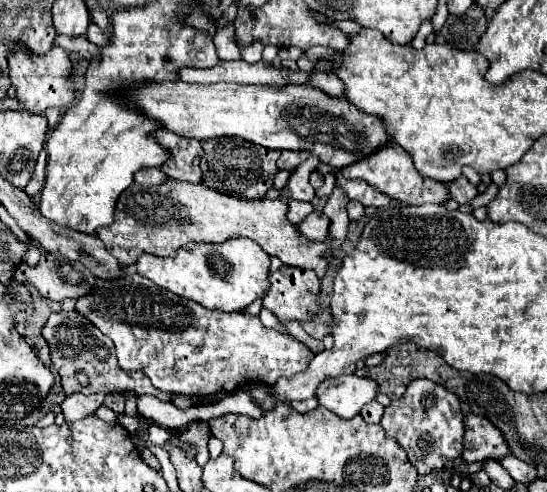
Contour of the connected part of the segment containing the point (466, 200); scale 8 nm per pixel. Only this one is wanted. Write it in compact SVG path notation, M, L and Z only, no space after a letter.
M461 177L461 179L453 181L453 183L449 183L449 193L451 193L451 197L453 197L457 203L461 203L461 205L471 205L471 201L477 197L477 187L471 185L471 183L467 181L467 177Z

